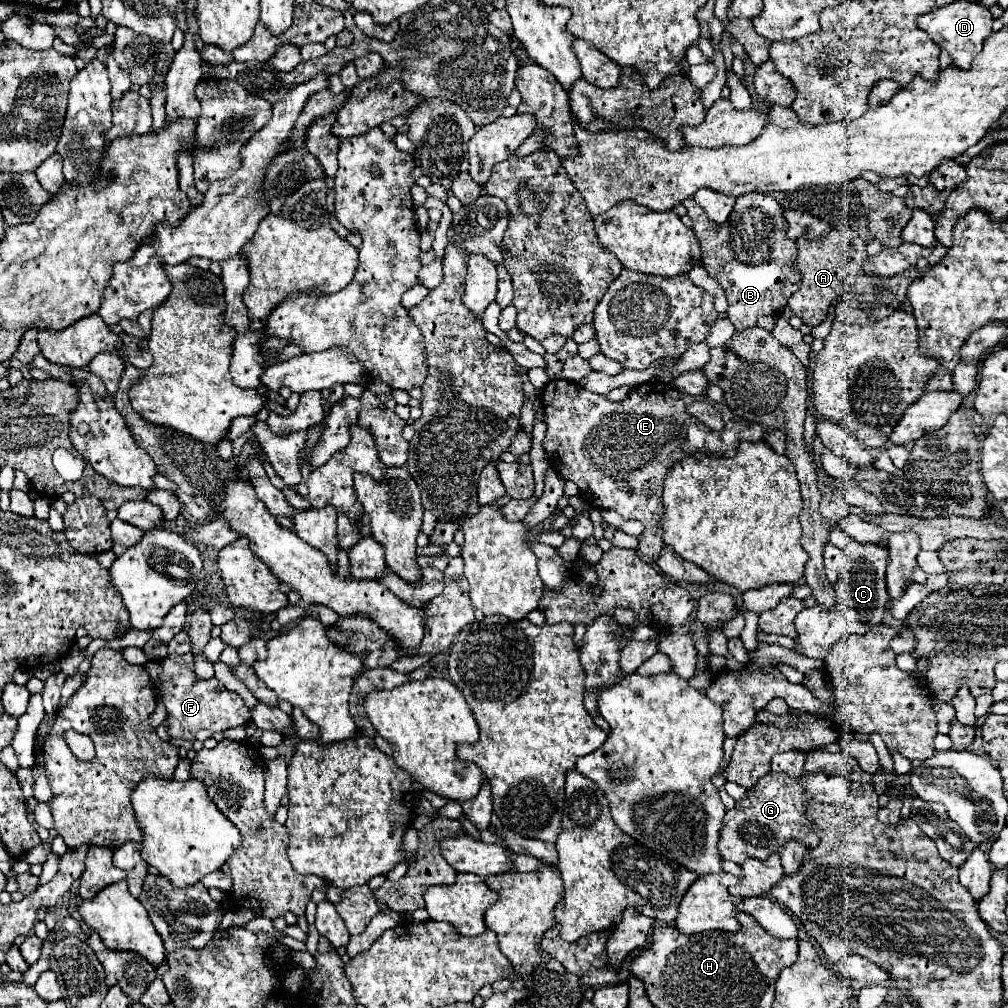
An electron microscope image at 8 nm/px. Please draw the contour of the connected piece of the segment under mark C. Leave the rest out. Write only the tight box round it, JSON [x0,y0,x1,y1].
[795,550,889,660]

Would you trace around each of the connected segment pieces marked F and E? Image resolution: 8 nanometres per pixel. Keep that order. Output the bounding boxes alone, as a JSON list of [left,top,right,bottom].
[[157,654,249,742],[541,380,765,566]]

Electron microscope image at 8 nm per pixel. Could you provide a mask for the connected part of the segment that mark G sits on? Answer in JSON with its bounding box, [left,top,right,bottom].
[717,774,817,864]

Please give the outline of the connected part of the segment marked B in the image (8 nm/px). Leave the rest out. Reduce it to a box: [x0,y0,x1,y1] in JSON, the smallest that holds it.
[683,192,801,330]

